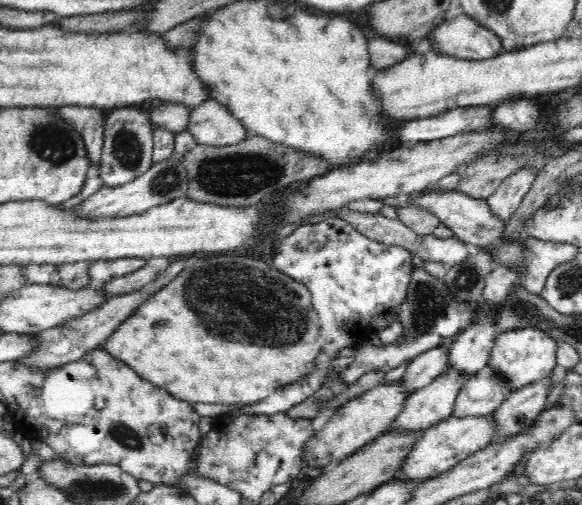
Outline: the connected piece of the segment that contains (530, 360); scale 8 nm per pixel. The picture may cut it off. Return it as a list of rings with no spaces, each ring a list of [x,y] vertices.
[[[537,326],[512,328],[500,333],[496,338],[488,366],[496,368],[505,380],[509,380],[511,390],[524,388],[542,376],[547,376],[557,364],[557,340]]]

